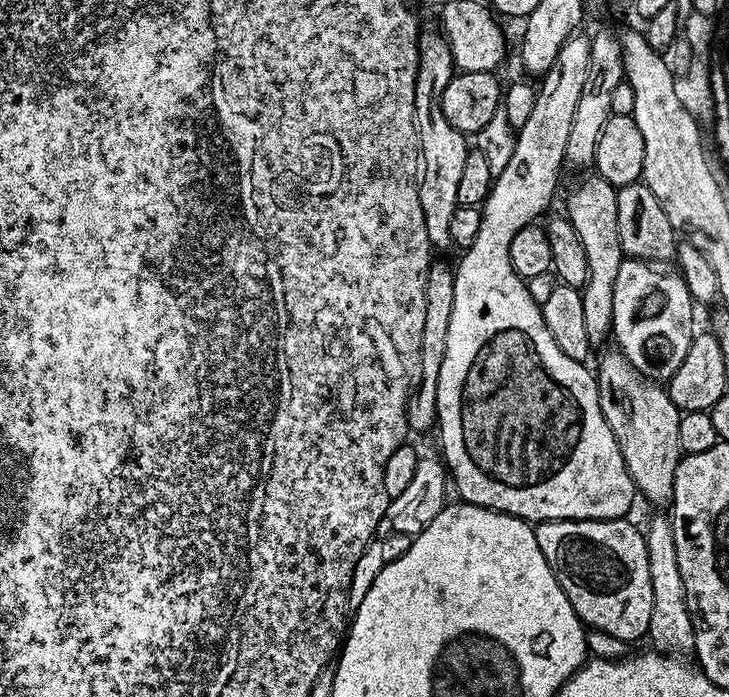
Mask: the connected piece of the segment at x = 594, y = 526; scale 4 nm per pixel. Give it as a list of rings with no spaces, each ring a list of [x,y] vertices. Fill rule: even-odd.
[[[631,519],[618,520],[545,520],[535,525],[538,546],[542,546],[542,554],[550,566],[550,570],[558,578],[566,598],[570,598],[570,606],[578,614],[578,618],[589,629],[597,628],[606,634],[614,634],[614,638],[622,638],[629,642],[647,637],[650,626],[650,606],[652,591],[650,590],[650,566],[646,554],[644,532],[631,524]]]

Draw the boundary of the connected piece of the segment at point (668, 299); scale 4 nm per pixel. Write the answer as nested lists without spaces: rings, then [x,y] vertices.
[[[625,258],[618,266],[618,278],[614,278],[614,318],[611,339],[615,347],[627,358],[630,366],[653,382],[666,382],[682,366],[686,350],[690,350],[694,329],[692,329],[692,308],[694,301],[679,271],[663,272],[663,267],[646,260]]]

